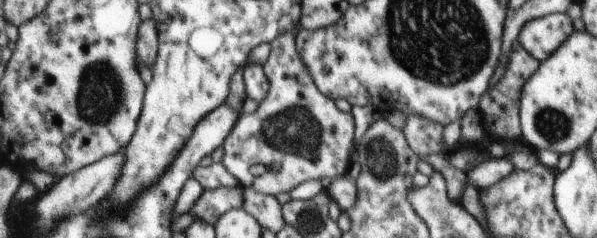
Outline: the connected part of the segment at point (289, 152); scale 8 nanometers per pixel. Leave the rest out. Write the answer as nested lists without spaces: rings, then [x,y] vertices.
[[[289,30],[271,42],[271,57],[263,65],[263,70],[271,84],[267,98],[258,104],[252,114],[241,114],[239,122],[223,142],[223,164],[228,172],[242,186],[274,196],[291,192],[295,186],[309,180],[347,176],[355,154],[355,118],[353,114],[341,112],[331,98],[321,94],[301,52],[297,50],[295,30]]]

